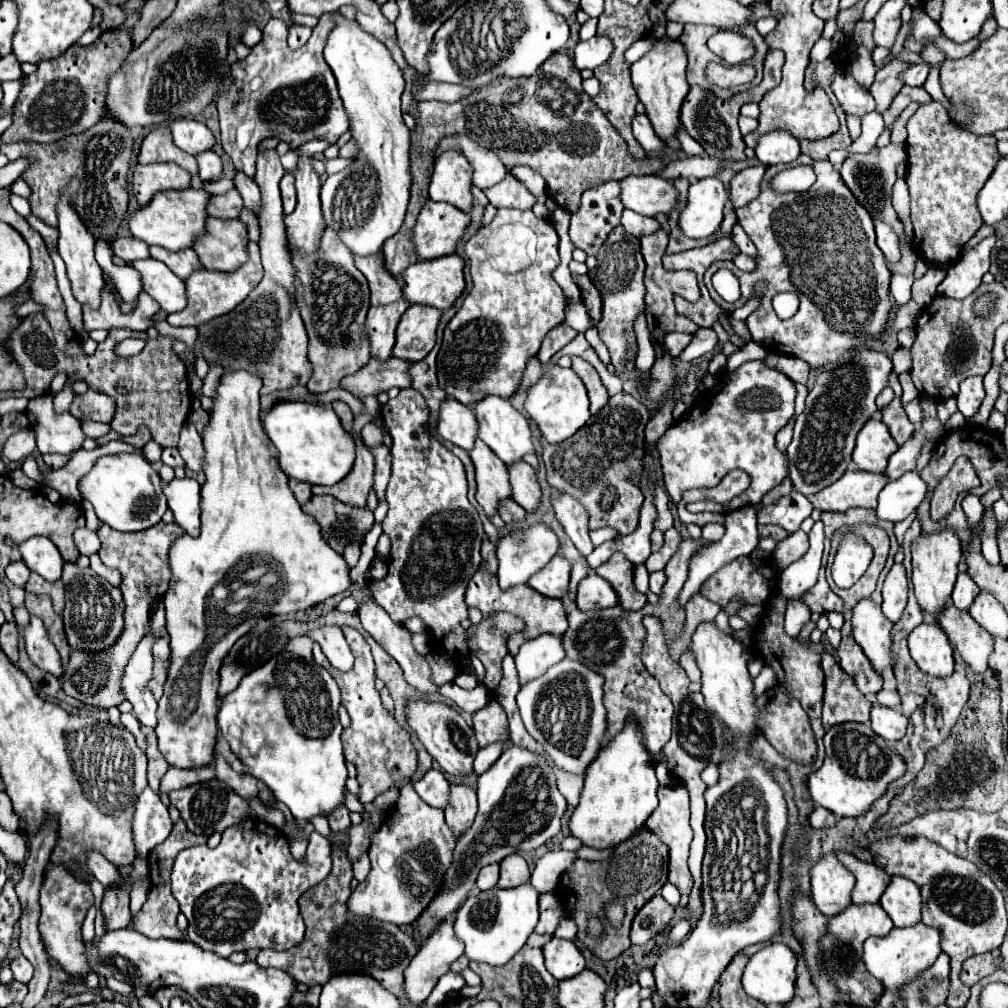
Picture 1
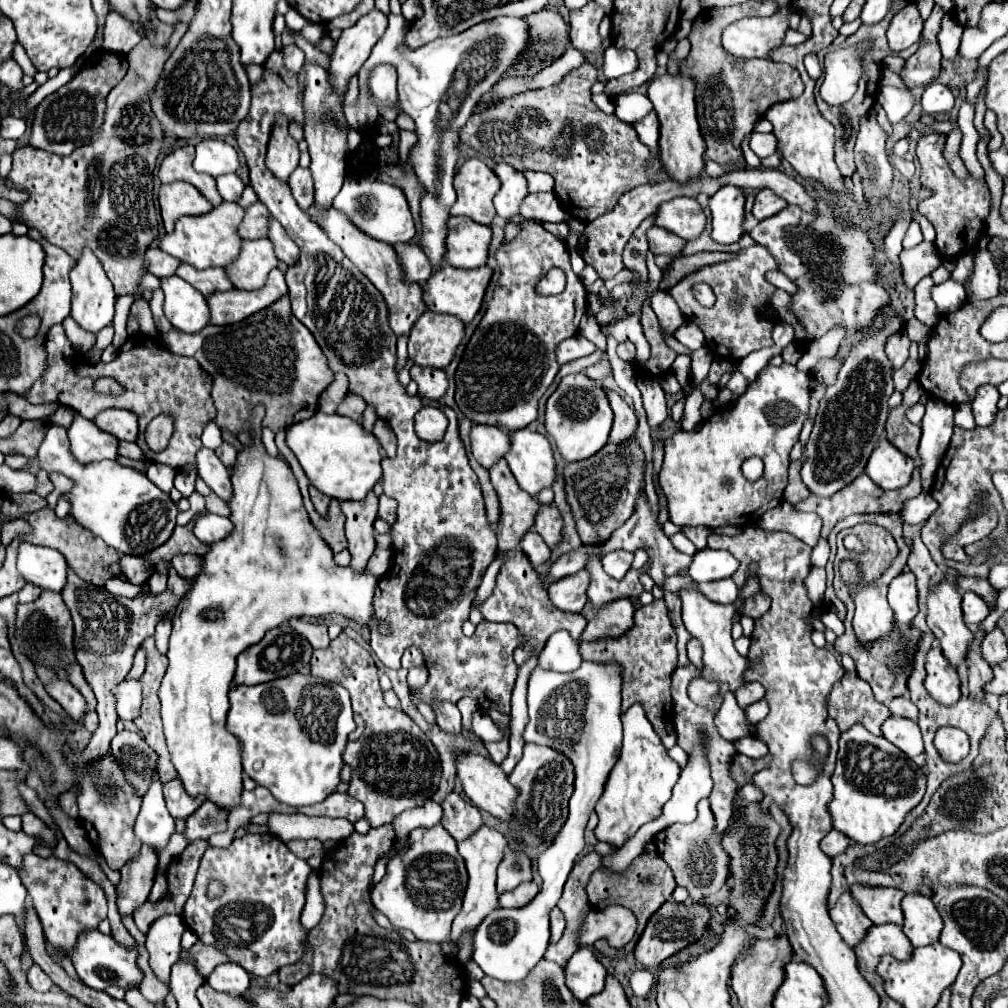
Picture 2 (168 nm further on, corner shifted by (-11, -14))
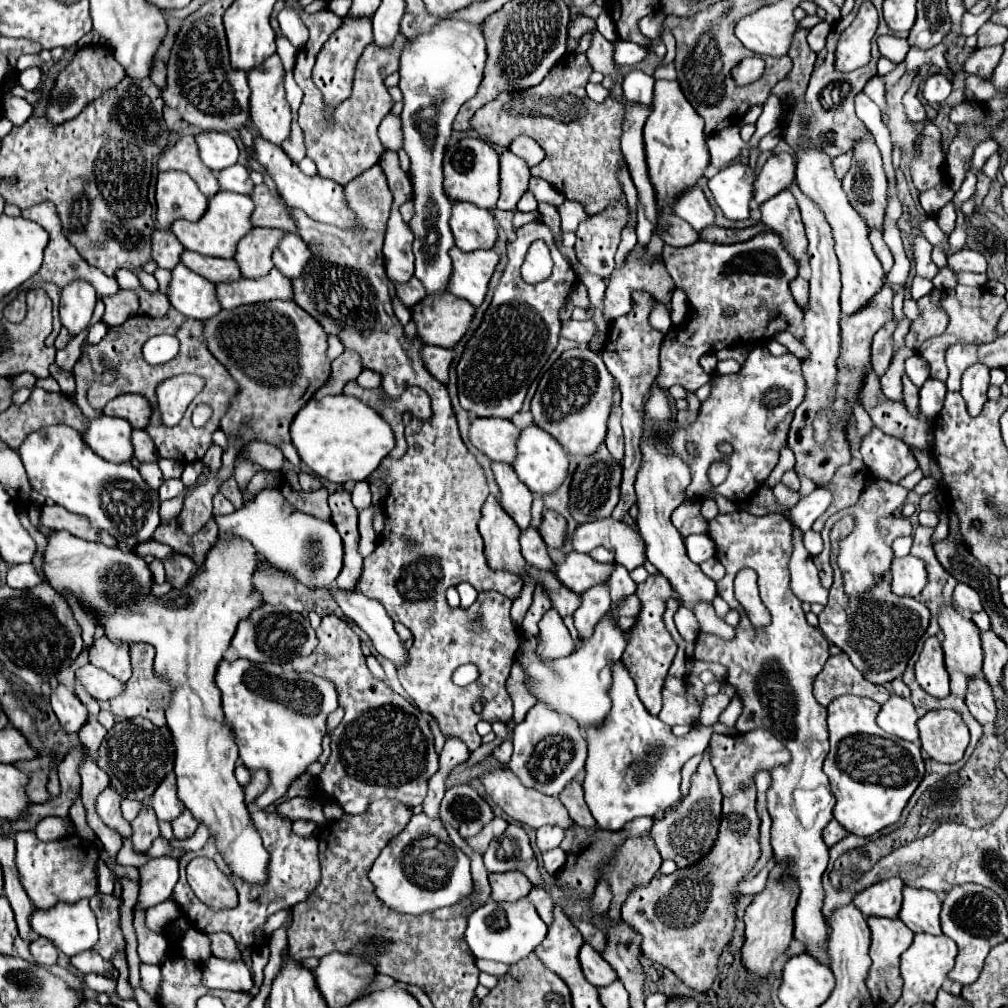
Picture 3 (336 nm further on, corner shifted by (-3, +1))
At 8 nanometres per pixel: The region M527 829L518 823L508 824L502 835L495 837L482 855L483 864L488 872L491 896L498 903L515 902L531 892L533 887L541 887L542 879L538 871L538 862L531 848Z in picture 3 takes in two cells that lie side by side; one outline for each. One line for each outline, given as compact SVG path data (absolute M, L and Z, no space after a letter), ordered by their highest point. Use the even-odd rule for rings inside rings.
M518 823L508 824L502 835L495 837L482 855L488 873L519 871L528 877L533 887L541 887L538 862L531 848L527 829Z
M519 871L488 873L491 896L498 903L515 902L531 892L533 885L528 877Z

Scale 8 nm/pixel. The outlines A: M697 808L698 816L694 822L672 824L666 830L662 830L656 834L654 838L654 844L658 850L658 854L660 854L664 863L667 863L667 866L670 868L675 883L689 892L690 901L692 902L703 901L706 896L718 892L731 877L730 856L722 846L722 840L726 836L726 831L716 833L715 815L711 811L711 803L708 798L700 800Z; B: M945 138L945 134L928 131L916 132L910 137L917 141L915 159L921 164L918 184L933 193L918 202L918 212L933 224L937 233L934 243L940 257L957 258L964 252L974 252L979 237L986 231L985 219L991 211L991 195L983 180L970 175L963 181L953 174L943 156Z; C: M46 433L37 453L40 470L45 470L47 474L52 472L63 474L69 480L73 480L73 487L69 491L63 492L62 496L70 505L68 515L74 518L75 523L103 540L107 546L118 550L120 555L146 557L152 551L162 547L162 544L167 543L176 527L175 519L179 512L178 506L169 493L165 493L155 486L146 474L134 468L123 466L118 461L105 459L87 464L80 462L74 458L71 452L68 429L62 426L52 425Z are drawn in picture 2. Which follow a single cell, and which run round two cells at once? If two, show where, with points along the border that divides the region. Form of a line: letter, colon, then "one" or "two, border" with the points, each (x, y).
A: one
B: one
C: one

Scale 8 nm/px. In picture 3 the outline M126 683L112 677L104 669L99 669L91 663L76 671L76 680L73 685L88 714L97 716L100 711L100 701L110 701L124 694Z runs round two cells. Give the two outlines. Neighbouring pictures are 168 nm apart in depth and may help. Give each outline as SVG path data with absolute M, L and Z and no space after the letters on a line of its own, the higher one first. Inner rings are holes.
M91 663L76 671L76 680L84 685L96 701L110 701L112 698L117 698L120 694L124 694L126 686L123 681L119 681L104 669L99 669Z
M75 680L73 690L77 694L77 697L79 697L81 703L83 703L83 706L86 707L88 714L97 716L100 711L100 701L96 701L78 680Z

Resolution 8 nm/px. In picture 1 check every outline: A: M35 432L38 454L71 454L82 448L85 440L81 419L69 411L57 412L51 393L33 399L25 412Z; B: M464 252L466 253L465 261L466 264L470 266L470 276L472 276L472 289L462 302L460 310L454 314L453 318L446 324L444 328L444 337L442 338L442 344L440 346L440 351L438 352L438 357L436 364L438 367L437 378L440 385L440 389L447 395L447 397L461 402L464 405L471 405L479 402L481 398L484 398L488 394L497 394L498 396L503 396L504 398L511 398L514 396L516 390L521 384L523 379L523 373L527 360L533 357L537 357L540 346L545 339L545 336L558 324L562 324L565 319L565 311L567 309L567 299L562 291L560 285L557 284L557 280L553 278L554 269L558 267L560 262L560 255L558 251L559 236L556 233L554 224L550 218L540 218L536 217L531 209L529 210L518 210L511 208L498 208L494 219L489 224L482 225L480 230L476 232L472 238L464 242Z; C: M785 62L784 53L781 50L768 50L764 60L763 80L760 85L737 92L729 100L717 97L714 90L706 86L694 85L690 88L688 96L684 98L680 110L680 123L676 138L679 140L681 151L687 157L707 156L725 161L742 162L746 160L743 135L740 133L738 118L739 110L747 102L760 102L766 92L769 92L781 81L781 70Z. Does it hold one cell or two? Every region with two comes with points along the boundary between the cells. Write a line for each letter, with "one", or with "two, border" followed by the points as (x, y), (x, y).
A: one
B: one
C: two, border (681, 126), (703, 149), (705, 155)

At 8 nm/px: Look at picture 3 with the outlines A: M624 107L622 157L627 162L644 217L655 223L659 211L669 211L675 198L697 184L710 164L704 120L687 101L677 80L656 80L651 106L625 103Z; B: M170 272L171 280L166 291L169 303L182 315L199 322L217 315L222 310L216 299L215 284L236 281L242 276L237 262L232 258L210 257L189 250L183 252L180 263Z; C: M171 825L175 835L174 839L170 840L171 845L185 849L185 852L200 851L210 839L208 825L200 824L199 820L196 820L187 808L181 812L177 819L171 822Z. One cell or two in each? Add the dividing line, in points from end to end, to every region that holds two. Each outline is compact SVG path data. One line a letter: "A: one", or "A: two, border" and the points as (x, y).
A: two, border (650, 106), (650, 112), (643, 125), (642, 138), (648, 176), (659, 210)
B: two, border (180, 261), (197, 273), (215, 283)
C: two, border (199, 823), (194, 832), (187, 838), (174, 839)

